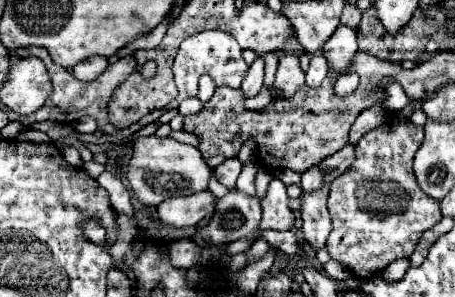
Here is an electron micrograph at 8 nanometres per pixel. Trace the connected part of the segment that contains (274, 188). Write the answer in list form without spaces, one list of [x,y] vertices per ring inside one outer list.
[[[272,179],[262,199],[262,223],[258,227],[258,235],[262,229],[278,229],[286,231],[294,227],[294,211],[288,207],[286,185],[280,179]]]

